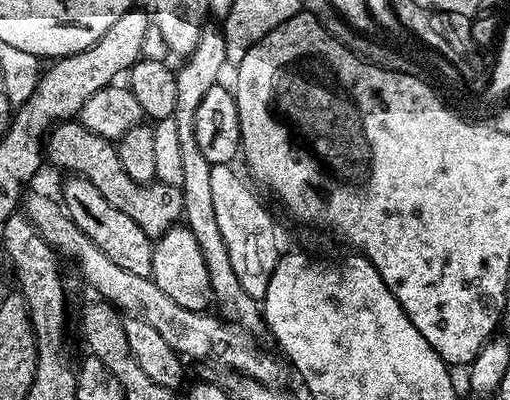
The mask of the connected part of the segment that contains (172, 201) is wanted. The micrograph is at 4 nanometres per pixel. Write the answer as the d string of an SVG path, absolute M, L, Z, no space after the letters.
M61 121L48 132L43 143L43 155L57 167L69 171L70 176L91 181L99 193L115 209L120 209L126 217L131 217L143 233L150 237L160 237L170 227L180 224L183 219L183 197L181 188L166 183L135 183L123 173L119 165L119 153L114 140L99 137L99 133L91 133L79 121Z

